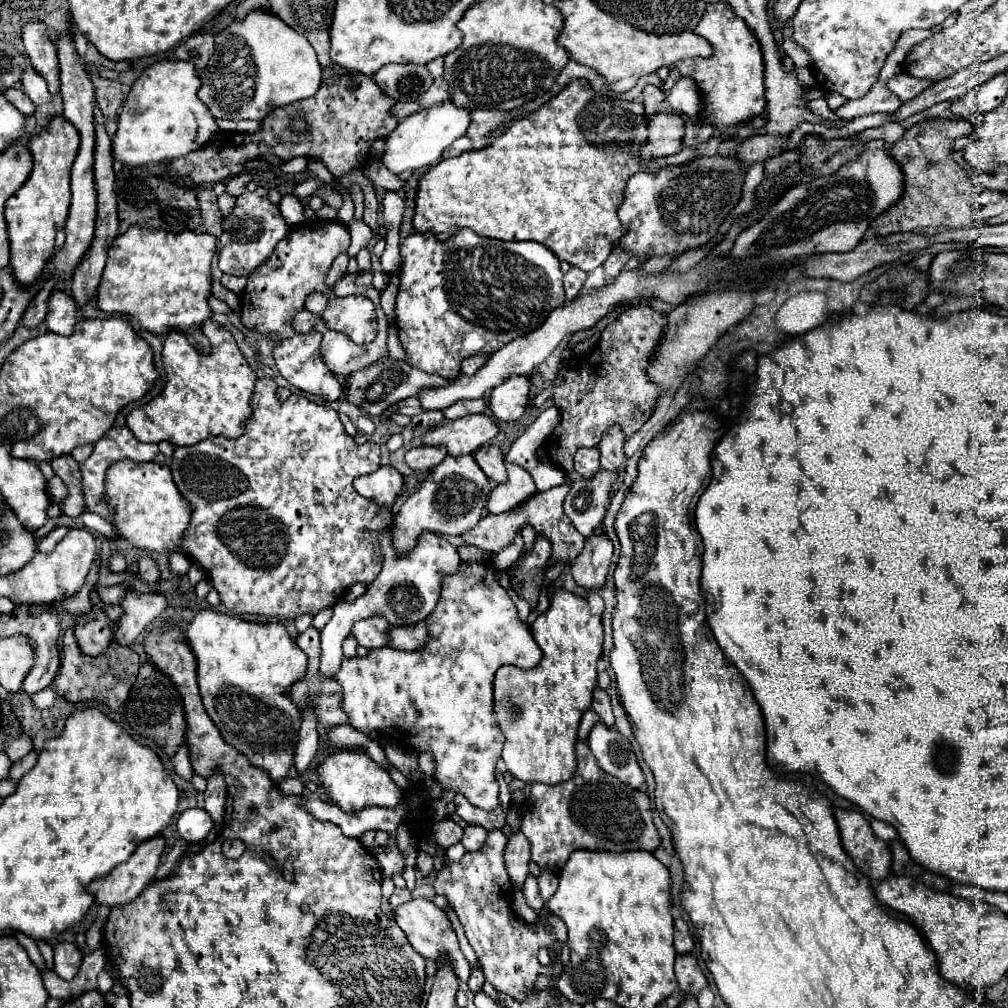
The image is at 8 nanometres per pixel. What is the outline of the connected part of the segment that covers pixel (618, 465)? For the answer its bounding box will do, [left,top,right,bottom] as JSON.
[599,424,625,492]

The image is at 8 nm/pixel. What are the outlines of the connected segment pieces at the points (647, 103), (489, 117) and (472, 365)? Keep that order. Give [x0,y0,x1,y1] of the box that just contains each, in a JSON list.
[[643,86,665,118],[467,110,511,148],[461,356,487,376]]

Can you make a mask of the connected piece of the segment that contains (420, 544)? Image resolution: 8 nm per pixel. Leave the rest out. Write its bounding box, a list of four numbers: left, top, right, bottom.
[319,524,461,678]

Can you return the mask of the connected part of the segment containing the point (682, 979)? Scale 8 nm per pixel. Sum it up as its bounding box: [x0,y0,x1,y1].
[675,954,707,996]

